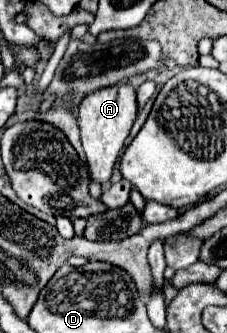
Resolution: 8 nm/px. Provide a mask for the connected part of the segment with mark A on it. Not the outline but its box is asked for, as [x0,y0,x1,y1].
[79,84,137,184]

